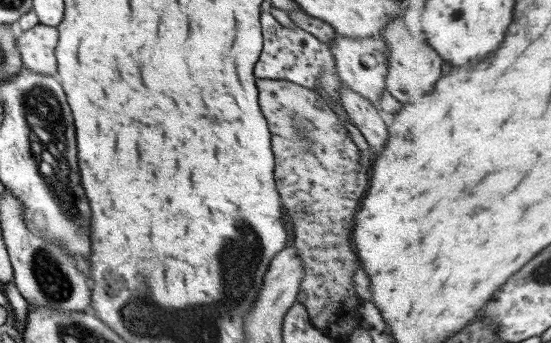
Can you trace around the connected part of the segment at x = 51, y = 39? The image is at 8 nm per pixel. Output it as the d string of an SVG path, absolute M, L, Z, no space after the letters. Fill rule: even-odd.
M36 24L28 30L16 33L16 48L21 66L32 73L55 75L57 62L54 56L58 31L53 26Z

